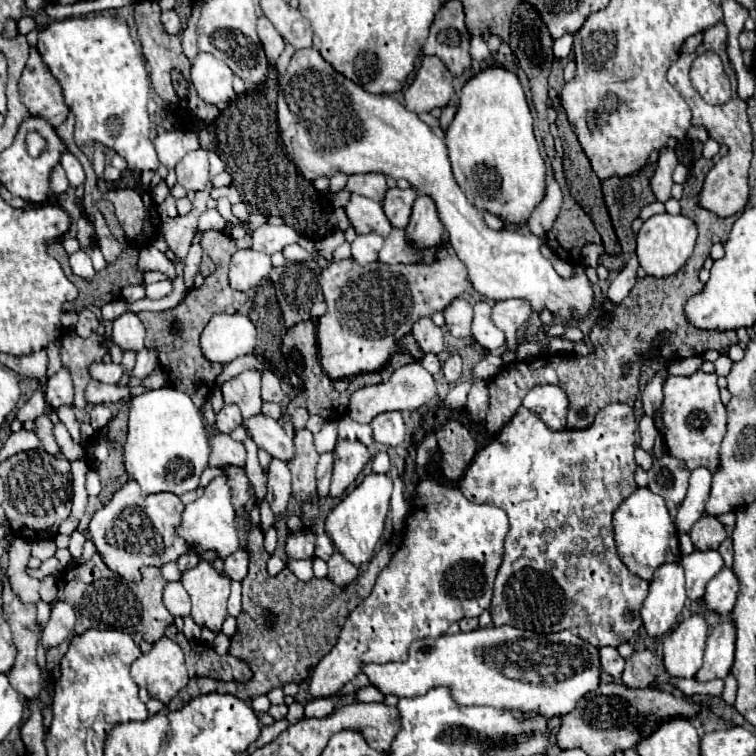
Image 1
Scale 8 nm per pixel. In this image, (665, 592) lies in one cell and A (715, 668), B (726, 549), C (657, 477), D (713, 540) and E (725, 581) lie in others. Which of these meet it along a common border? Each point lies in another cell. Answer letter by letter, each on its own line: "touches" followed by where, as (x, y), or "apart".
A: apart
B: apart
C: apart
D: apart
E: apart

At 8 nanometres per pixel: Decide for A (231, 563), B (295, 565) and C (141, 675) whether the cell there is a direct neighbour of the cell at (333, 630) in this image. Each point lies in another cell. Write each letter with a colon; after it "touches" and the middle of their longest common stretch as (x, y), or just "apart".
A: touches (248, 562)
B: touches (297, 577)
C: touches (178, 692)

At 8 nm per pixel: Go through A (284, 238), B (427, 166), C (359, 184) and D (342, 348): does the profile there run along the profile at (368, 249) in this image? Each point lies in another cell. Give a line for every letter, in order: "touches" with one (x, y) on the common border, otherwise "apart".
A: apart
B: apart
C: apart
D: touches (362, 264)

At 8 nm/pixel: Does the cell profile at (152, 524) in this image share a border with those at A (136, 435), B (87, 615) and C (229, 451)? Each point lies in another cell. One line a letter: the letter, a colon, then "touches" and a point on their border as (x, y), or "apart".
A: touches (151, 493)
B: touches (122, 576)
C: apart

